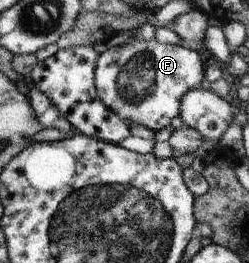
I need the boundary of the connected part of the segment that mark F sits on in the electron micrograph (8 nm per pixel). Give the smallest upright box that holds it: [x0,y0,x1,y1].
[96,40,204,133]

